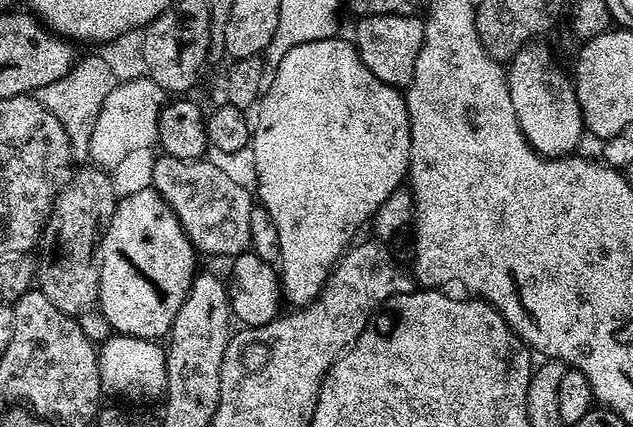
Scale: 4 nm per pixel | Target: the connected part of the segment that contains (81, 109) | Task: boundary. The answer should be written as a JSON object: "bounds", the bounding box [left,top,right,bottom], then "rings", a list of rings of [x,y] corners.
{"bounds":[35,54,118,162],"rings":[[[96,54],[83,61],[80,59],[67,74],[36,92],[35,98],[45,109],[51,110],[67,130],[69,145],[72,147],[72,154],[76,161],[81,162],[88,157],[95,121],[102,110],[103,102],[107,100],[107,96],[111,94],[111,90],[118,82],[102,55]]]}

